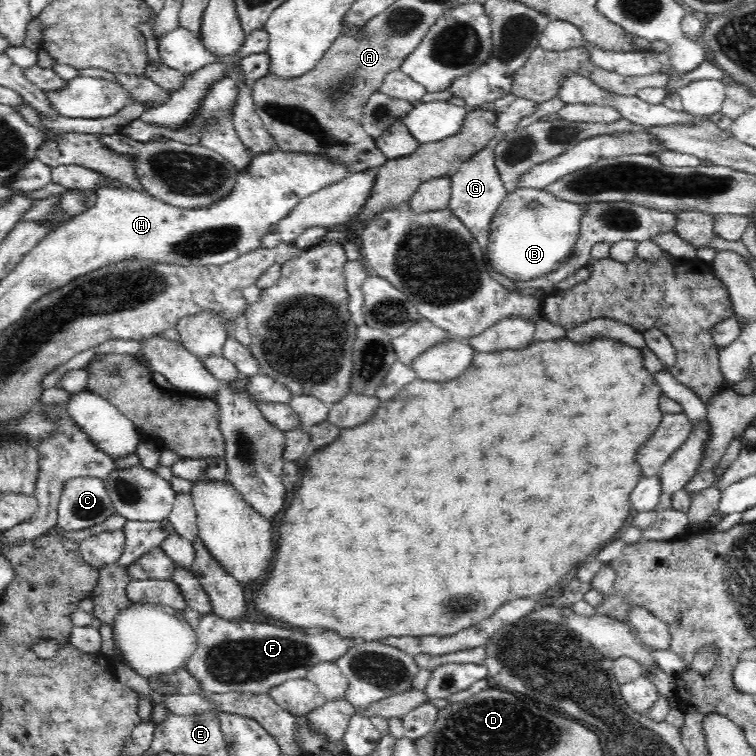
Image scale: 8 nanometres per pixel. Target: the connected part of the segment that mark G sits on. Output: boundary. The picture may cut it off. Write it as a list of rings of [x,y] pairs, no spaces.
[[[506,133],[499,134],[489,142],[485,148],[476,152],[470,160],[464,162],[452,177],[452,199],[448,207],[466,225],[466,228],[473,234],[473,237],[481,246],[481,252],[485,261],[490,264],[487,246],[489,245],[490,223],[494,213],[504,198],[509,194],[502,183],[500,173],[496,167],[495,151],[498,144],[507,136]]]

